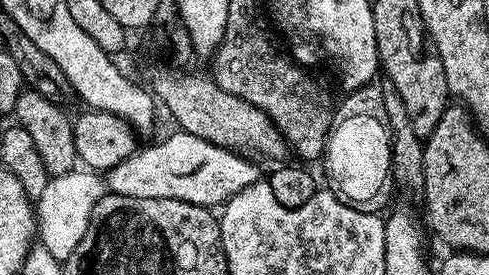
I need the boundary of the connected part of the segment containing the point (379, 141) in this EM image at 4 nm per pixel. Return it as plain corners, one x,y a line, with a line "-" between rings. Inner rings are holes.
361,93
344,96
346,105
353,111
347,112
342,119
340,116
334,122
329,133
329,142
325,144
323,163
329,166
329,175
334,183
332,186
346,203
352,203
360,211
381,213
390,206
389,194
395,191
391,178
391,132
389,124
380,114
372,115
369,111
361,111
365,107
363,96

